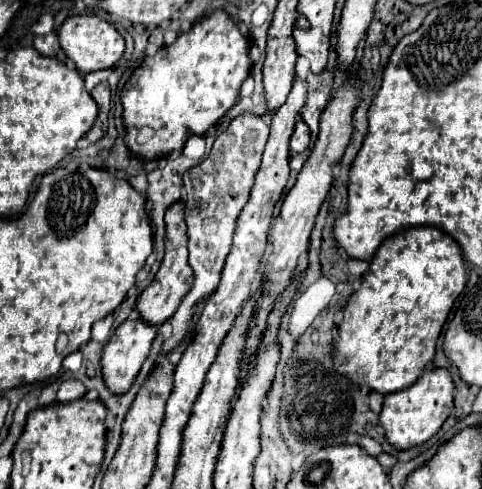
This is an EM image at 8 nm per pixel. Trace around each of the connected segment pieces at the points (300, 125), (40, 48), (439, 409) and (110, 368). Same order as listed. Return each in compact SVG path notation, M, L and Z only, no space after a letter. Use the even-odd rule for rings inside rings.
M298 119L296 121L296 129L292 133L292 139L290 139L290 151L294 155L302 153L308 147L308 143L310 143L310 129L302 119Z
M54 31L44 35L44 37L36 37L34 39L34 47L44 57L56 57L58 51L60 51L60 43L58 43L58 37L56 37Z
M432 369L424 373L408 389L388 393L384 397L384 407L380 413L380 425L386 431L388 441L398 449L408 449L426 443L448 419L454 409L454 383L448 369Z
M136 317L136 319L126 319L118 329L116 333L112 335L112 339L106 343L104 351L102 351L102 377L104 377L104 383L106 387L112 391L112 393L126 393L134 381L134 377L138 375L150 347L152 347L152 341L158 333L158 327L154 325L148 325L142 317Z

